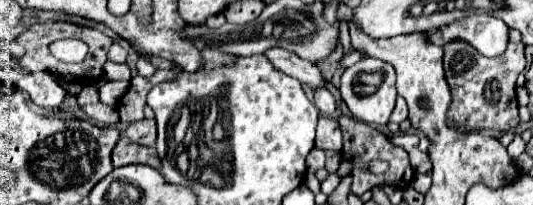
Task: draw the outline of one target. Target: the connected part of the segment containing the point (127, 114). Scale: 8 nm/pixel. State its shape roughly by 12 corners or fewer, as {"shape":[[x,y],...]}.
{"shape":[[158,69],[150,78],[132,76],[118,102],[120,122],[144,118],[146,94],[160,82],[174,80],[172,70]]}

